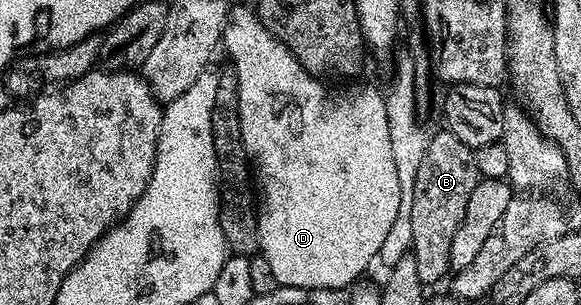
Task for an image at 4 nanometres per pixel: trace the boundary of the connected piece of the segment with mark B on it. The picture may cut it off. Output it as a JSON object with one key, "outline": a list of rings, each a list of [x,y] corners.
{"outline":[[[441,129],[438,135],[430,138],[427,153],[423,153],[423,162],[419,165],[419,174],[415,176],[415,201],[411,208],[411,253],[415,257],[422,283],[432,285],[445,274],[450,274],[451,243],[455,241],[463,213],[467,213],[471,189],[475,189],[480,179],[474,148],[463,145],[463,141],[459,141],[459,137],[447,129]]]}

